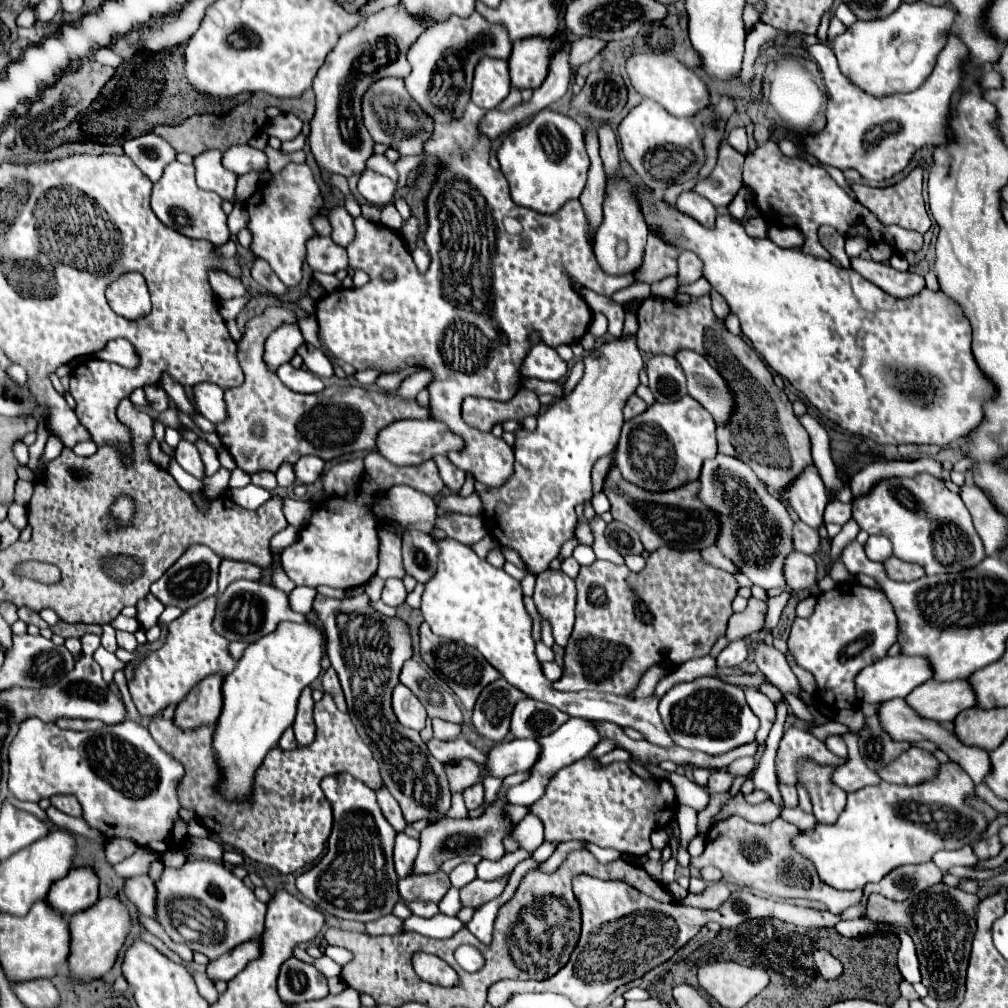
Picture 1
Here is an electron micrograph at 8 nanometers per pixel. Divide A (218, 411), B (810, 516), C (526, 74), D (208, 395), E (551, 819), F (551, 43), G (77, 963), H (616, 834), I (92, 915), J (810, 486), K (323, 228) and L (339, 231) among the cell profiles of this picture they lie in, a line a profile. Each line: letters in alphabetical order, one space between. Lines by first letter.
A D
B J
C F
E H
G I
K
L

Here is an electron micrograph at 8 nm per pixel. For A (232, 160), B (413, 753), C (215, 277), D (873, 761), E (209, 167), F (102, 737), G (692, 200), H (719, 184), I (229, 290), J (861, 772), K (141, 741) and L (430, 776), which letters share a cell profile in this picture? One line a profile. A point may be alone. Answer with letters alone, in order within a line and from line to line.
A
B L
C I
D
E
F K
G
H
J

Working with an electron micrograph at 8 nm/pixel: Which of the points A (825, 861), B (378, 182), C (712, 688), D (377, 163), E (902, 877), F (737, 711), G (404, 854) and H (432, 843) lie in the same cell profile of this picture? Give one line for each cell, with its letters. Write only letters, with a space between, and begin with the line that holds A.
A
B
C F
D
E
G
H

